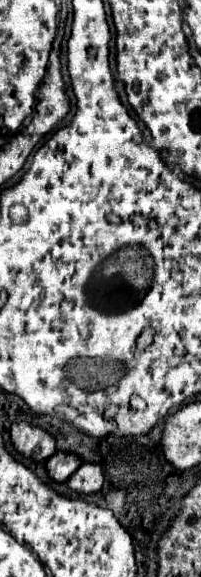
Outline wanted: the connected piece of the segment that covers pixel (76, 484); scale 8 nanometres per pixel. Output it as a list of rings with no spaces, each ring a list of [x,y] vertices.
[[[82,463],[80,469],[66,483],[68,483],[70,491],[80,493],[80,495],[90,495],[90,493],[98,493],[102,489],[104,475],[98,465]]]

